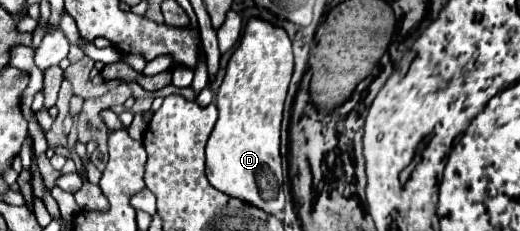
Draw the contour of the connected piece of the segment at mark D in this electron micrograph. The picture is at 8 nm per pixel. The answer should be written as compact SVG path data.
M249 18L245 24L241 44L233 52L225 78L219 86L215 104L219 108L219 120L209 136L207 142L207 178L209 182L229 194L237 196L249 204L255 204L269 214L279 214L285 206L283 194L283 172L281 172L281 156L279 156L279 132L281 132L281 118L283 118L283 102L287 96L287 88L293 74L293 52L291 40L287 32L267 20Z

